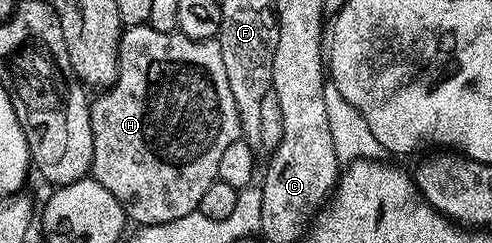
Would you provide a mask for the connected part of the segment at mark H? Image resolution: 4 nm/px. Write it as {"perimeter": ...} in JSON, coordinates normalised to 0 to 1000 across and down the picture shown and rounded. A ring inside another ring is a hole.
{"perimeter":[[[301,99],[291,107],[264,107],[246,136],[240,181],[240,305],[228,354],[211,379],[197,387],[181,428],[185,477],[185,560],[189,564],[189,695],[185,728],[226,807],[242,823],[242,840],[254,864],[254,893],[264,918],[278,914],[280,934],[313,930],[315,922],[339,922],[348,905],[364,905],[364,889],[380,889],[398,868],[413,790],[421,770],[443,745],[445,658],[455,617],[490,568],[490,514],[486,510],[486,461],[478,461],[478,395],[470,395],[470,346],[461,346],[461,280],[453,280],[453,214],[437,165],[388,165],[364,132],[341,140],[339,132],[315,132]]]}

